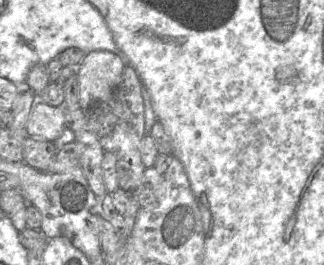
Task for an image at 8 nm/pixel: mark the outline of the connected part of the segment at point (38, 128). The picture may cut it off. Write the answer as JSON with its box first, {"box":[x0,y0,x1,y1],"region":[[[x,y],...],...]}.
{"box":[25,101,64,141],"region":[[[37,101],[29,114],[25,132],[34,139],[55,141],[64,128],[64,106],[50,106]]]}

